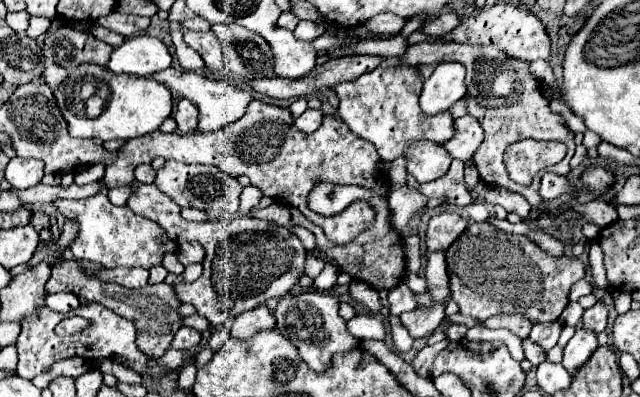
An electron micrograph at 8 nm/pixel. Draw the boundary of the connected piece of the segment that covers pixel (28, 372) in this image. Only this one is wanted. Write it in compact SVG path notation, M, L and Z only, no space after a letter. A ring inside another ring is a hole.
M90 303L90 305L80 305L78 309L70 311L70 313L56 313L56 311L50 311L48 307L40 309L38 315L32 315L30 319L24 319L22 323L22 333L18 337L18 343L16 343L16 349L18 349L18 375L24 377L24 379L32 379L36 375L42 375L46 371L50 371L50 367L56 363L56 361L62 361L62 359L70 359L70 357L82 357L84 361L102 361L102 359L124 359L124 365L144 377L152 377L152 379L162 379L166 375L170 375L172 371L162 367L162 365L152 365L148 367L148 363L154 359L154 357L148 357L144 355L138 347L136 347L136 327L132 321L116 315L114 311L102 307L102 305L96 305L96 303ZM70 315L80 315L88 321L92 321L92 327L82 331L82 333L76 333L76 335L66 335L66 337L58 337L54 333L56 325L70 317Z

